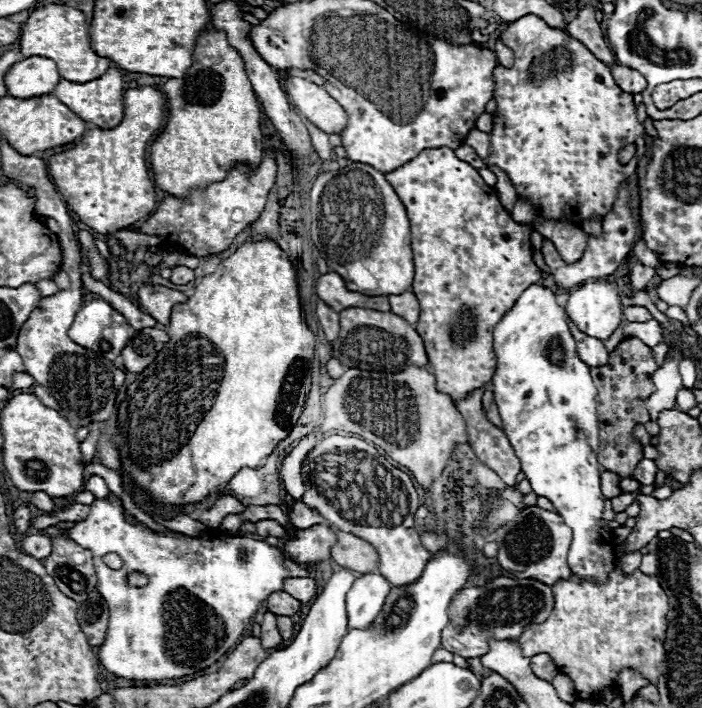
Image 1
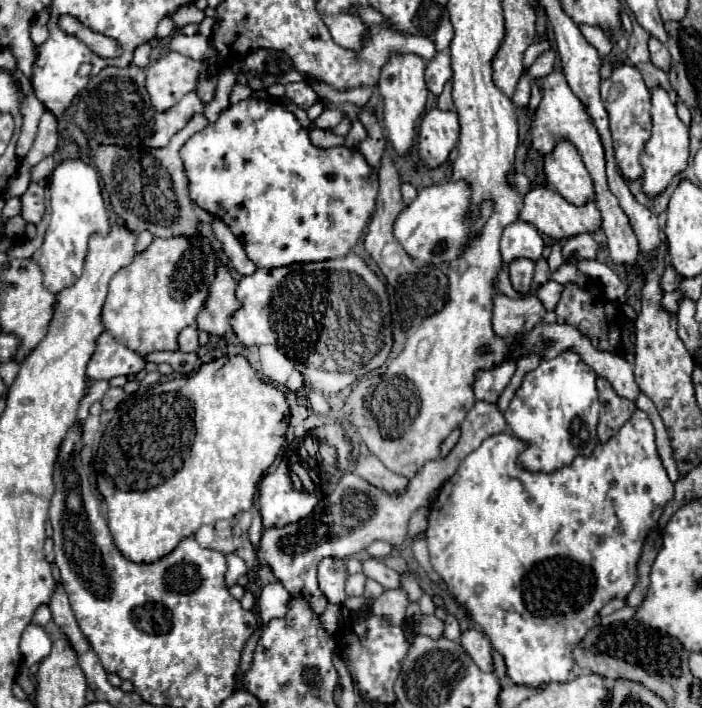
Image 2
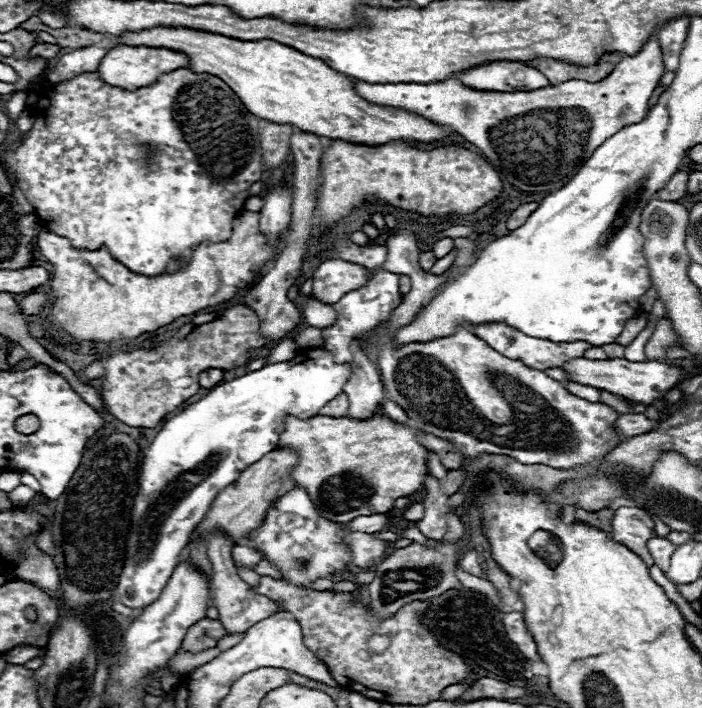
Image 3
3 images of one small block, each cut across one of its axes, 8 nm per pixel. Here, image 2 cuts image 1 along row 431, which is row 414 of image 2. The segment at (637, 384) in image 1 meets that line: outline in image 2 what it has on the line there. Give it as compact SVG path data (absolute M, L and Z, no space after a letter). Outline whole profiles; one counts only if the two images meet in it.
M598 376L596 384L600 396L598 438L604 444L608 442L608 438L612 438L612 434L616 434L616 430L620 430L620 426L624 426L624 422L628 422L628 418L632 418L632 414L636 412L636 404L626 398L620 398L606 378Z

